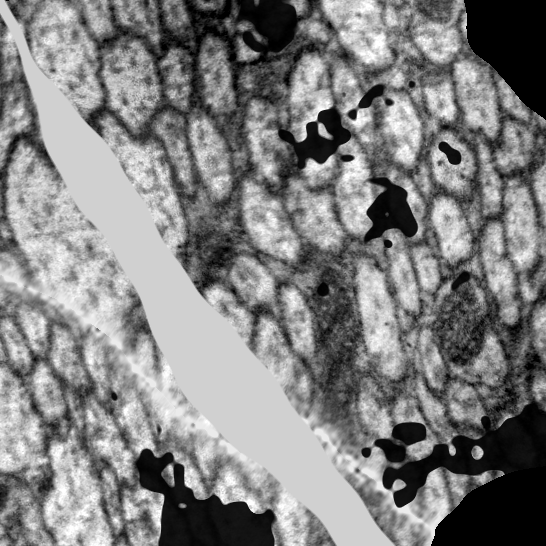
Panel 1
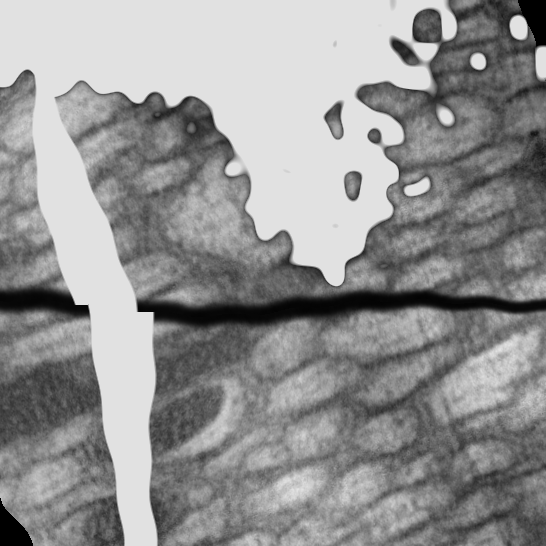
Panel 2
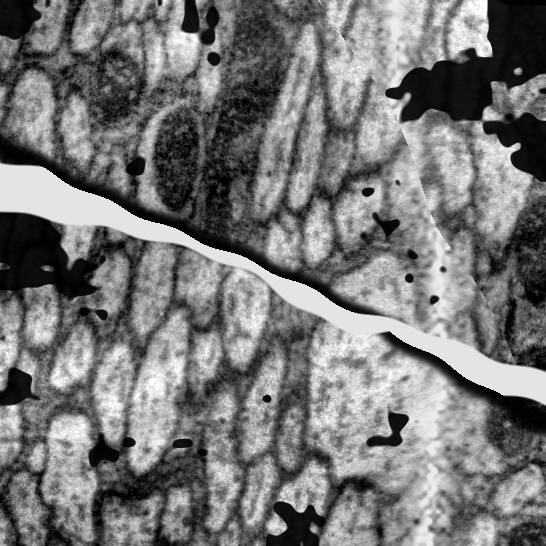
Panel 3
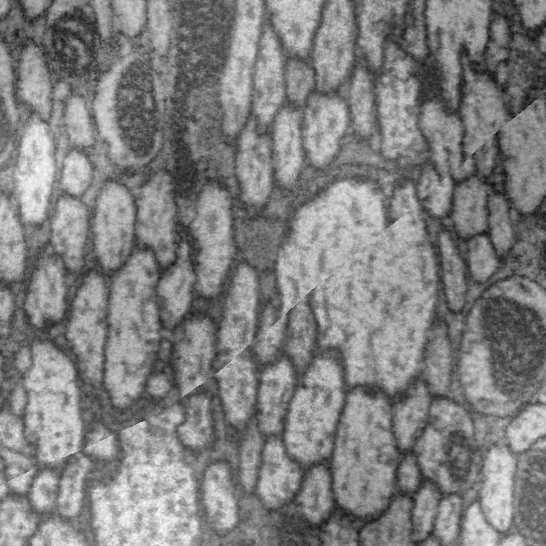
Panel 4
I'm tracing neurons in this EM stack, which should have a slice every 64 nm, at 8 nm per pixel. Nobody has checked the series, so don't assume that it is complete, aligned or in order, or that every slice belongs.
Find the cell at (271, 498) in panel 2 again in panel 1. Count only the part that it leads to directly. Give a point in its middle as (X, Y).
(455, 244)

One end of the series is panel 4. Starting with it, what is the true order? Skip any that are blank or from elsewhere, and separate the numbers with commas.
4, 3, 2, 1

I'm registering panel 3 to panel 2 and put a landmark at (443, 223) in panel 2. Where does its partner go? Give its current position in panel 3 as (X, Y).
(254, 544)

